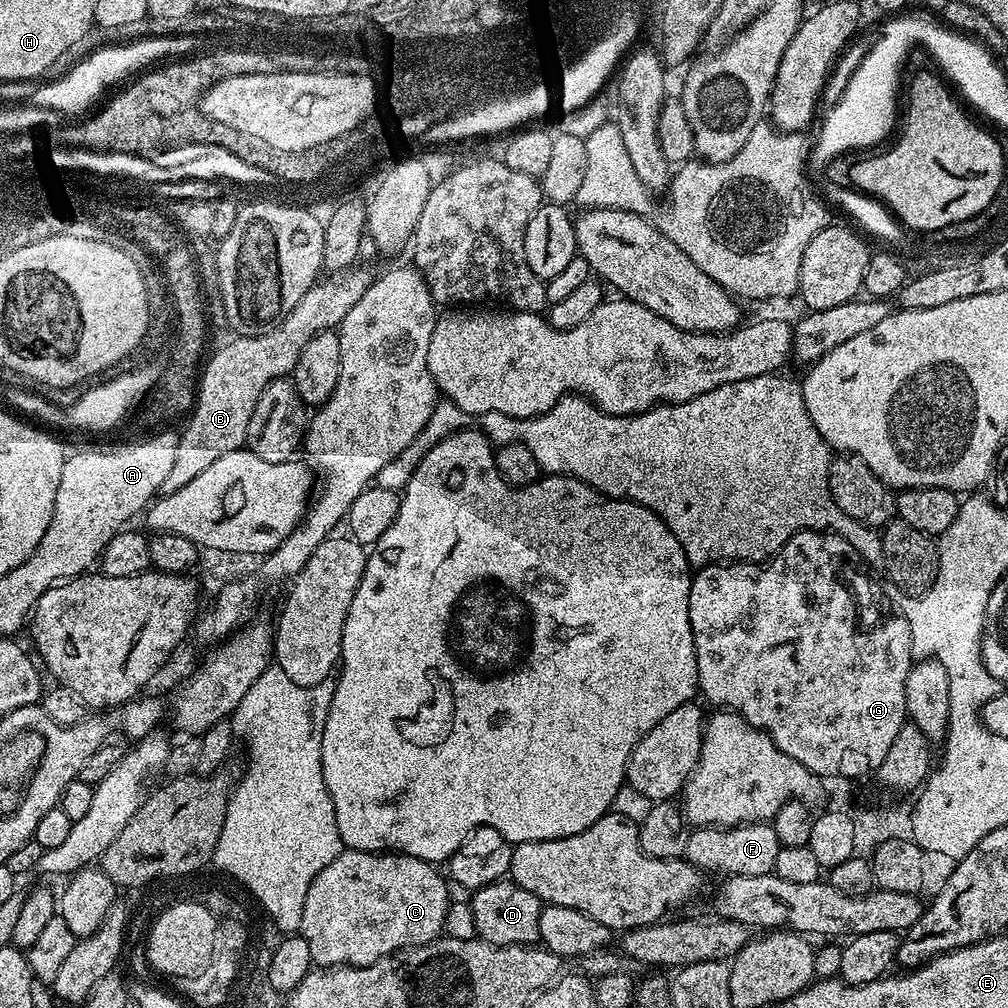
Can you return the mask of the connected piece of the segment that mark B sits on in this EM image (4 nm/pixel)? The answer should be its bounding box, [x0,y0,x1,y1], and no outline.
[160,266,373,495]

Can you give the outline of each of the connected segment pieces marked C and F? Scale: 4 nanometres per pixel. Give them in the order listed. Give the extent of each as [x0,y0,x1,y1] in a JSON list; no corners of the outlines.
[[299,850,450,968],[683,823,781,878]]

